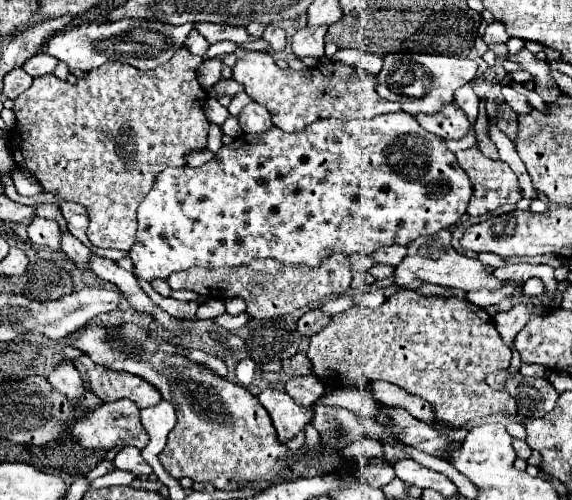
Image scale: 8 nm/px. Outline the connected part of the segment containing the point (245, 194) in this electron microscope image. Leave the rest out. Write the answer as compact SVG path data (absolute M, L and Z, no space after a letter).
M388 113L388 115L378 115L374 119L350 119L350 121L338 121L338 119L322 119L318 123L312 123L306 131L300 133L284 133L278 127L272 127L268 133L262 135L242 135L236 137L230 145L222 147L216 157L212 157L208 163L202 167L166 167L146 199L138 207L138 231L136 231L136 243L128 251L134 269L132 275L138 279L144 279L152 283L154 279L166 279L174 271L184 271L190 267L242 267L248 265L252 259L276 259L278 263L284 265L304 265L304 267L320 267L324 259L328 259L334 253L360 253L360 255L370 255L378 251L380 247L386 245L408 245L420 235L434 235L442 229L448 229L456 225L462 215L466 213L468 201L472 197L472 187L468 175L458 167L456 157L452 151L446 149L444 139L430 135L426 129L418 125L418 121L404 113Z

